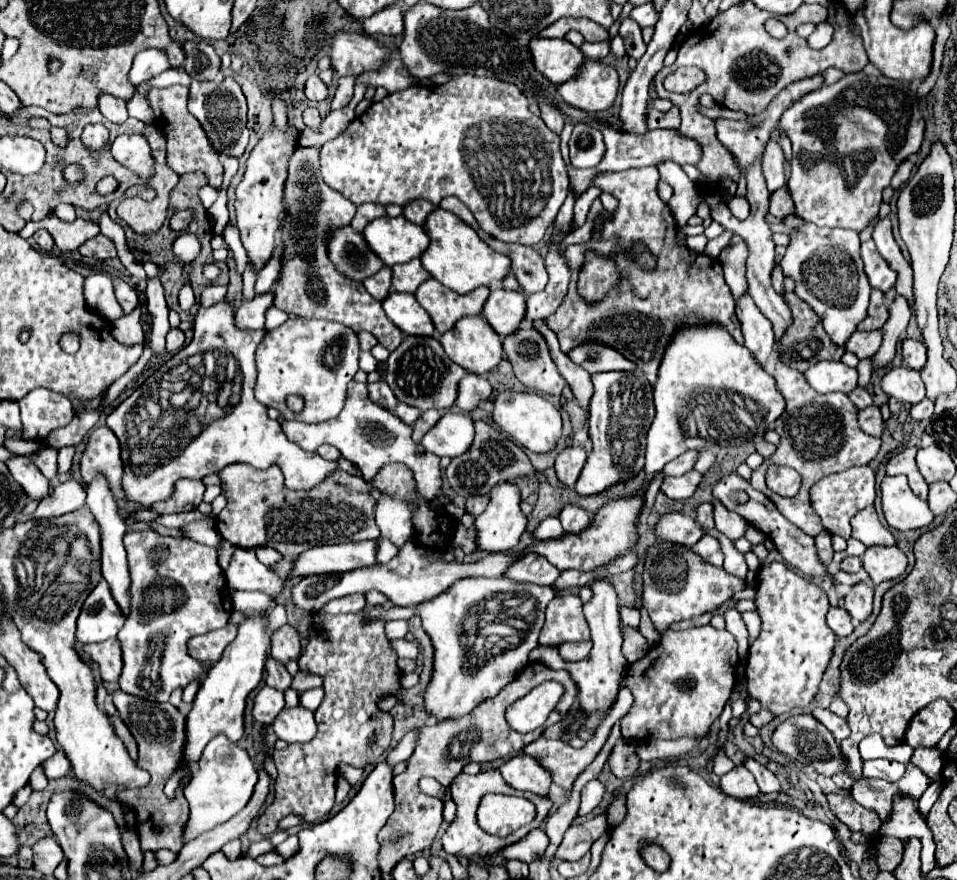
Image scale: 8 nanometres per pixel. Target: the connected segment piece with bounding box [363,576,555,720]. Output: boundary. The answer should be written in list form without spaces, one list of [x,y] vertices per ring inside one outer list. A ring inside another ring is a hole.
[[[481,576],[457,580],[453,588],[447,588],[419,606],[400,607],[389,602],[383,607],[369,609],[363,614],[363,619],[391,621],[419,616],[423,620],[423,628],[435,646],[435,670],[425,692],[425,706],[437,720],[445,720],[471,712],[479,702],[493,698],[505,684],[523,672],[529,662],[529,652],[539,644],[537,638],[543,628],[543,620],[539,618],[551,598],[555,598],[555,592],[547,586],[511,582],[503,576]],[[509,626],[519,634],[505,634],[509,632]]]

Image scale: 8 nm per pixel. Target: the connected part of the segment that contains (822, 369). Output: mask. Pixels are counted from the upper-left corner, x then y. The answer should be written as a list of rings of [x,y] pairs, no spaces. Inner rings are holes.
[[[817,362],[805,372],[807,382],[819,394],[845,392],[849,394],[857,386],[857,370],[845,366],[843,362]]]

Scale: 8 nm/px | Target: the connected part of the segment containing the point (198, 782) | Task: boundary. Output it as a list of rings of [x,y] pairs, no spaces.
[[[215,736],[205,746],[205,752],[197,762],[197,768],[193,768],[193,778],[185,786],[185,798],[191,808],[189,824],[185,828],[185,840],[193,840],[209,828],[215,828],[217,824],[231,820],[239,810],[247,806],[247,802],[253,796],[255,784],[257,770],[249,754],[237,742],[231,742],[227,736]]]

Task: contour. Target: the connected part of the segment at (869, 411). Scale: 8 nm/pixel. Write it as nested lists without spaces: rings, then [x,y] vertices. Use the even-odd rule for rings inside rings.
[[[869,406],[859,410],[859,426],[865,434],[869,436],[881,436],[883,434],[883,418],[881,418],[881,410],[877,406]]]

